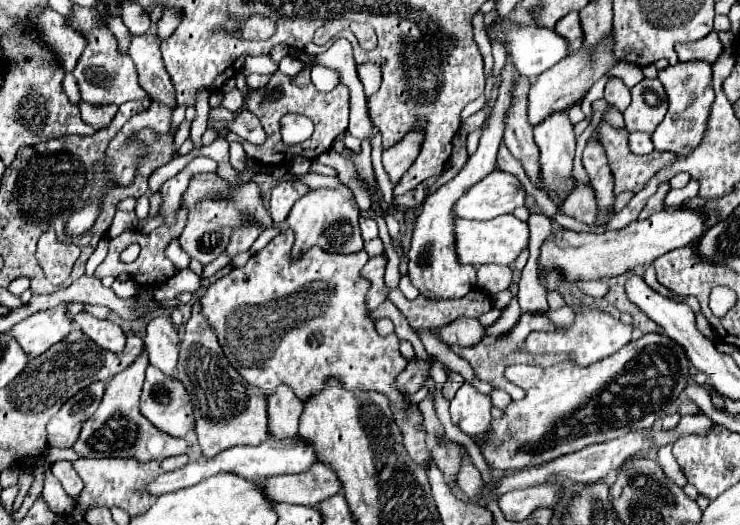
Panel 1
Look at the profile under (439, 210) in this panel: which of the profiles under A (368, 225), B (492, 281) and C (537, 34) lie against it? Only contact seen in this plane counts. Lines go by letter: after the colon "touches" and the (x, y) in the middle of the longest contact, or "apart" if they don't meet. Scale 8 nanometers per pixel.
A: apart
B: touches (475, 276)
C: touches (513, 65)

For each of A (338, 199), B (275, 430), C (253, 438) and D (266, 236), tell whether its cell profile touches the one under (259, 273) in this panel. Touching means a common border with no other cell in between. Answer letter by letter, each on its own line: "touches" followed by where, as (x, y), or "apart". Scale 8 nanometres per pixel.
A: touches (315, 246)
B: touches (290, 389)
C: touches (226, 356)
D: touches (267, 243)

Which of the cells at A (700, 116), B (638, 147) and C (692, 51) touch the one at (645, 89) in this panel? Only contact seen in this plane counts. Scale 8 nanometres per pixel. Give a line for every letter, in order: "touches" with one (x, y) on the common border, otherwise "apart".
A: touches (668, 105)
B: touches (641, 131)
C: apart

